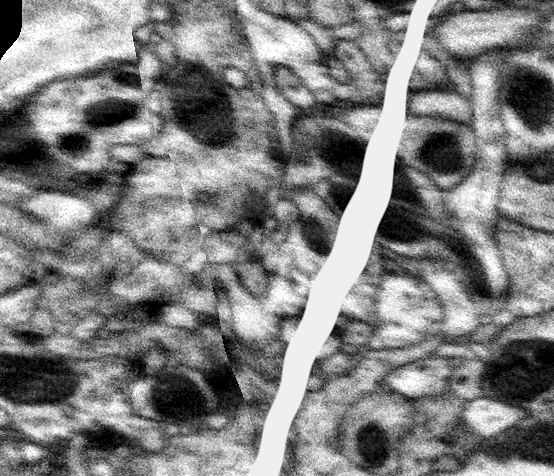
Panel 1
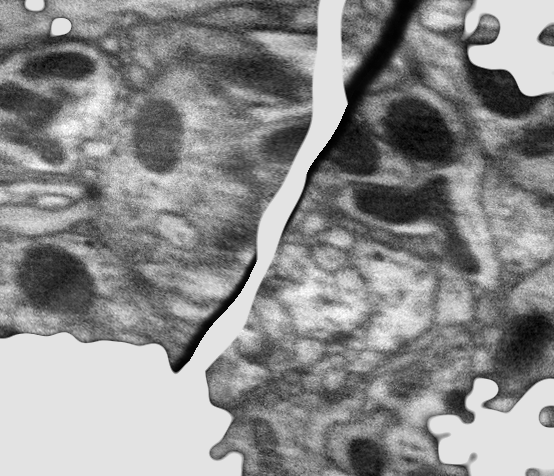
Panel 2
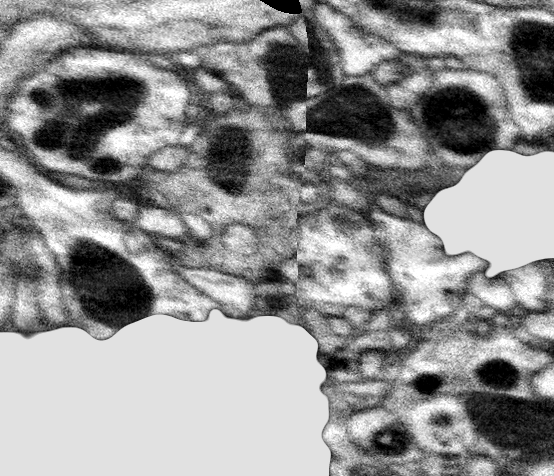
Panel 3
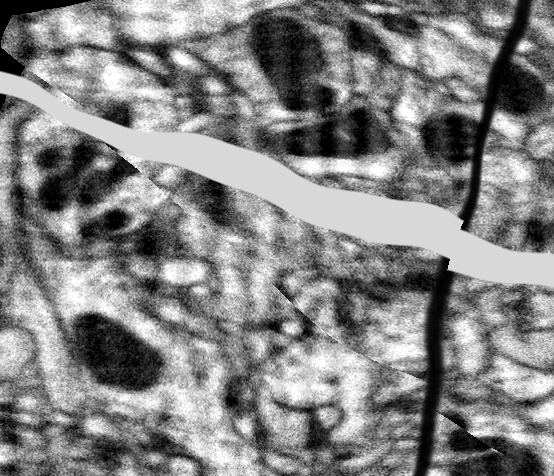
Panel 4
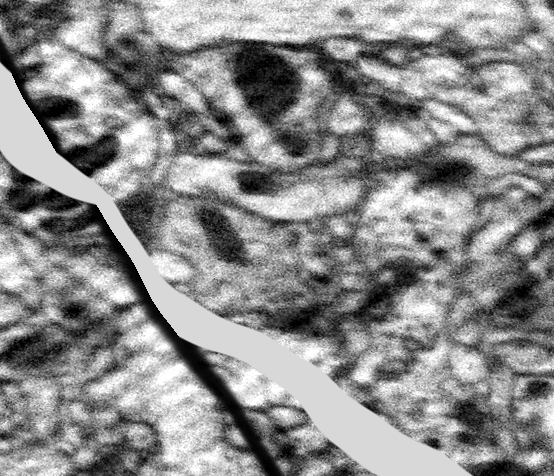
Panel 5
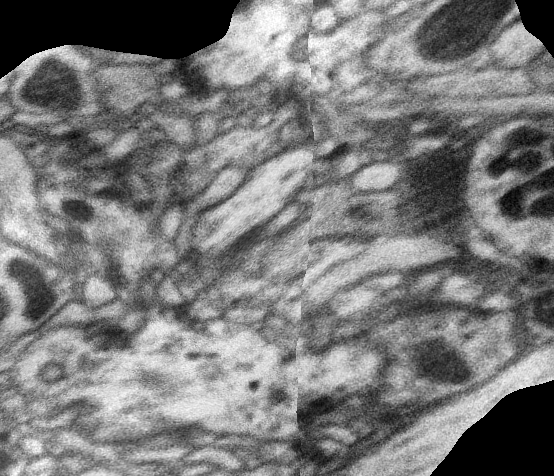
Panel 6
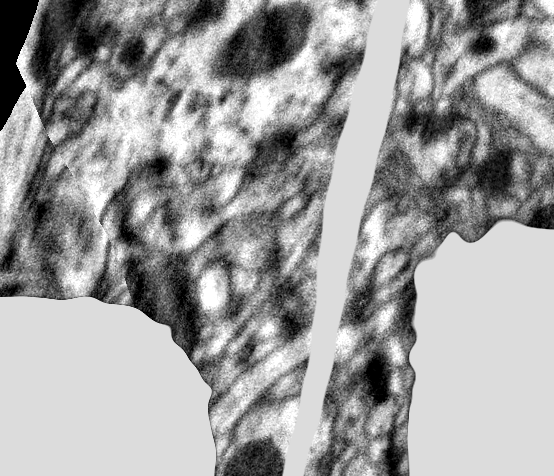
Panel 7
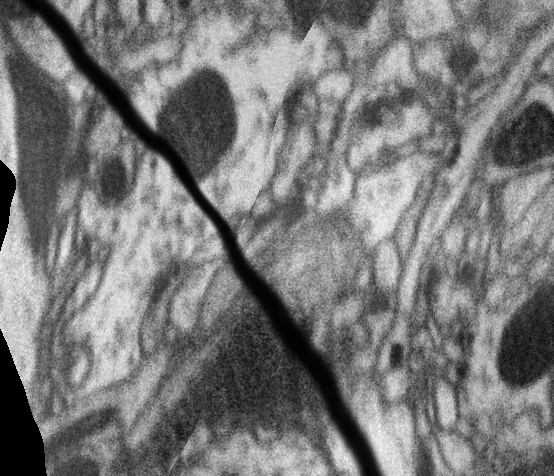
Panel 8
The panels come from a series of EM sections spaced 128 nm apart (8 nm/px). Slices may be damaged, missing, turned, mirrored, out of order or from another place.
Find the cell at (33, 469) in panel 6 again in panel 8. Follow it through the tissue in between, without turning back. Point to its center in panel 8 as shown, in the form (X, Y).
(128, 4)

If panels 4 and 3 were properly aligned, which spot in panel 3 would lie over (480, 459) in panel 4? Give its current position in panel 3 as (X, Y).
(500, 398)

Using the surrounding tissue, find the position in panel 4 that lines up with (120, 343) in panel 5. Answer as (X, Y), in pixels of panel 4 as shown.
(141, 367)

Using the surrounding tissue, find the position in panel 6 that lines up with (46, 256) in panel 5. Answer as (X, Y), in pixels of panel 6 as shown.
(514, 104)

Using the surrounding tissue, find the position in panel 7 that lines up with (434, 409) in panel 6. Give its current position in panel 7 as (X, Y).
(34, 193)

